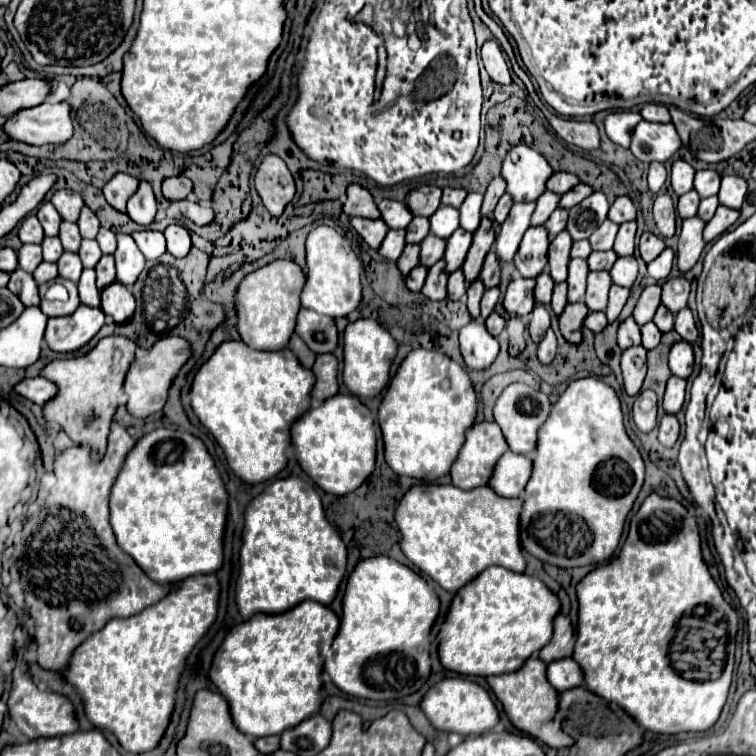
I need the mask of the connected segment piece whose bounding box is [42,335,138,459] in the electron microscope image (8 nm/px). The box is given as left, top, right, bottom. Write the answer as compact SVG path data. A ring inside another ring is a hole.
M110 335L98 341L98 345L74 359L56 359L46 365L42 377L58 385L58 395L44 405L44 419L58 423L72 441L94 447L94 457L100 459L106 449L106 437L118 409L118 399L124 393L124 375L132 365L138 345L122 335Z

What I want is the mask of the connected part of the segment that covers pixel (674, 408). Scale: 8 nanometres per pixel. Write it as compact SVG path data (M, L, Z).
M670 377L666 385L666 395L664 395L666 413L678 413L684 405L684 397L686 397L686 379Z

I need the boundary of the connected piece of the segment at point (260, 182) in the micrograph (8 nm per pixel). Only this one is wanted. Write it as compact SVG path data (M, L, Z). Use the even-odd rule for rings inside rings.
M278 155L264 157L256 173L256 191L260 193L264 207L274 217L280 217L286 205L294 199L296 195L294 177Z

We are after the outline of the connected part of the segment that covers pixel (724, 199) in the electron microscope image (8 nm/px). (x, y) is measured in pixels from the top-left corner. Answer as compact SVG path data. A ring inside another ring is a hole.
M738 175L722 177L722 187L720 187L720 193L718 193L720 205L732 207L732 209L740 209L744 199L746 199L746 193L748 193L746 179L742 179Z

